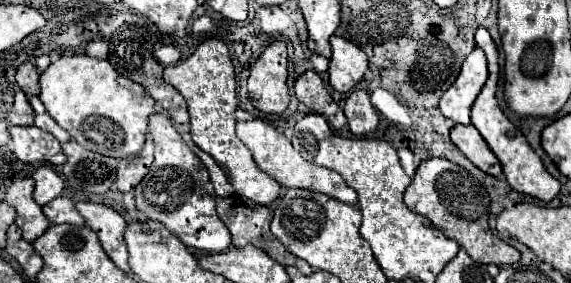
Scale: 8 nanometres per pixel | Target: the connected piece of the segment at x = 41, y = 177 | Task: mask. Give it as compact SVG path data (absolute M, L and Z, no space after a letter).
M40 165L40 167L34 171L32 179L36 181L34 201L36 201L38 205L46 205L48 201L56 199L56 197L62 193L62 189L64 189L64 181L62 181L62 179L52 171L52 167L48 167L48 165Z

